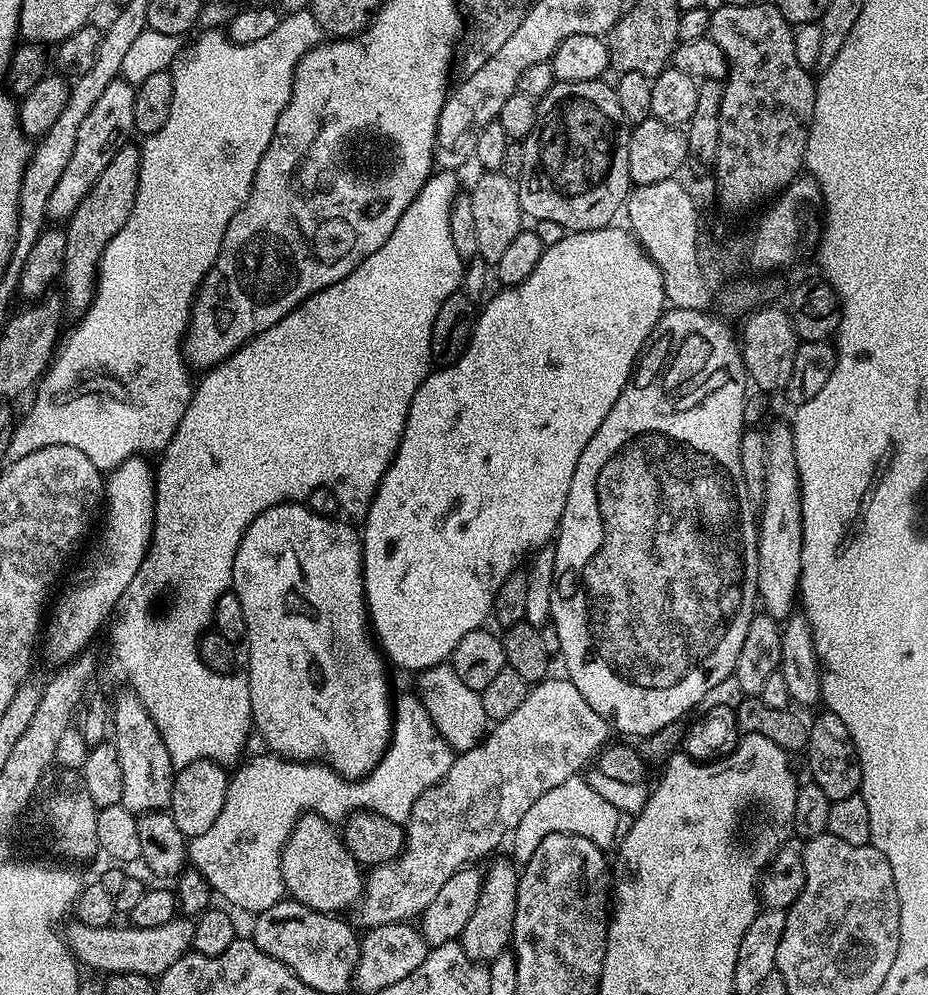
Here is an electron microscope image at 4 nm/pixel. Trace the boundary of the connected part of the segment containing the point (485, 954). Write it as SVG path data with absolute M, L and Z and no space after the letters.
M511 859L495 860L491 861L493 864L484 872L478 904L474 906L474 914L470 914L470 922L466 922L466 930L458 941L466 950L468 957L477 962L491 962L494 958L498 958L498 954L502 954L512 942L514 910L518 906L520 872Z

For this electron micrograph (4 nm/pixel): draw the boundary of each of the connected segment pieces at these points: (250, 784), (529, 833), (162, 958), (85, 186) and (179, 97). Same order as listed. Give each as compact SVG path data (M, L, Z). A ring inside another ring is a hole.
M416 694L395 701L388 749L378 766L359 780L348 780L326 764L263 755L249 755L235 769L237 772L231 773L222 814L214 818L214 826L206 834L188 840L191 867L202 873L219 899L221 896L233 904L233 909L241 908L249 914L270 910L270 906L285 899L282 850L305 812L343 822L352 813L363 810L407 825L414 802L430 786L443 780L454 759L452 748L438 734L430 714L426 714L426 706Z
M579 775L571 776L569 780L562 782L562 786L554 786L554 790L542 794L538 805L539 812L540 816L529 815L526 821L526 827L523 829L523 832L525 831L524 848L516 848L510 853L511 859L517 865L524 865L530 858L530 854L534 854L534 850L538 850L538 842L542 842L542 838L546 838L550 834L574 834L594 842L594 846L608 850L611 849L612 843L612 847L617 843L622 832L620 811L614 806L610 806L610 802L606 802L606 798L599 796L589 786L587 779L581 778Z
M177 918L166 922L166 926L154 926L151 930L131 926L116 927L95 928L72 922L68 932L66 928L68 948L85 969L93 968L96 972L104 972L103 974L133 972L149 978L158 978L163 972L170 970L170 966L188 955L192 948L194 923L188 918Z
M117 78L106 86L106 91L94 102L90 114L82 121L78 129L78 142L74 142L74 154L70 158L66 170L62 170L62 178L50 194L50 202L46 202L48 219L52 222L64 222L78 210L78 202L90 194L94 182L102 178L102 170L110 166L110 158L122 150L122 146L133 139L136 123L134 122L134 98L136 89L123 78Z
M308 10L287 13L281 19L280 25L270 34L266 34L266 38L253 44L236 44L220 30L204 30L201 33L193 44L185 43L181 47L176 55L176 61L171 66L174 102L170 106L170 118L166 126L162 126L162 130L143 137L139 145L140 181L134 210L130 218L126 218L126 226L122 226L122 230L114 234L110 246L106 246L102 254L100 274L96 278L96 297L93 298L91 306L77 319L80 321L69 332L67 329L66 335L59 341L56 355L52 357L52 363L48 365L48 371L44 373L40 383L34 389L36 397L33 398L28 413L24 417L22 415L19 417L14 434L10 438L8 456L12 460L26 458L26 454L34 454L34 450L42 450L42 446L73 444L75 448L82 450L82 454L86 454L86 458L90 458L90 462L94 462L96 468L111 470L132 456L149 454L148 452L163 453L168 443L174 438L178 430L178 422L182 422L186 408L190 406L194 391L194 376L192 380L191 374L193 373L190 371L190 365L184 354L183 342L188 331L188 321L192 318L192 306L196 302L196 294L218 258L222 238L226 234L226 226L230 226L230 218L234 218L234 214L244 205L250 194L254 174L258 170L258 162L262 162L262 154L266 154L266 146L270 146L274 138L278 118L290 102L298 62L306 52L315 48L322 40L318 22L314 22L312 13Z

